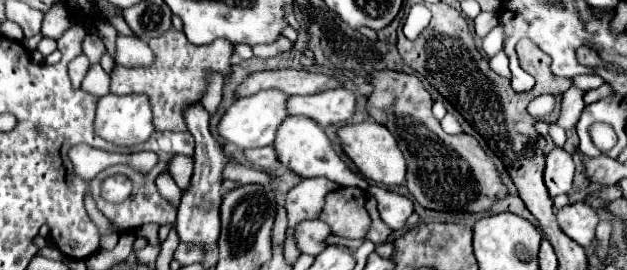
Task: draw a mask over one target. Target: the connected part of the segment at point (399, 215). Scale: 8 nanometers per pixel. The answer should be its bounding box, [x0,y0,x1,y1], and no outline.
[367,186,413,230]

